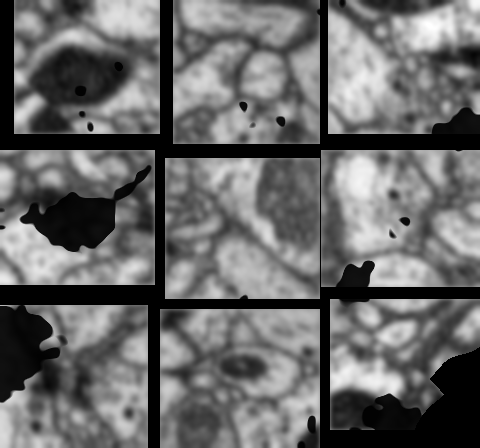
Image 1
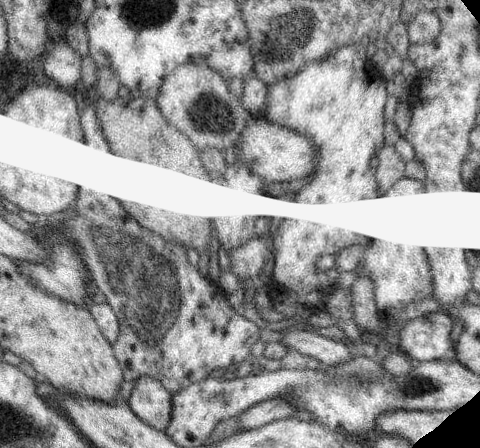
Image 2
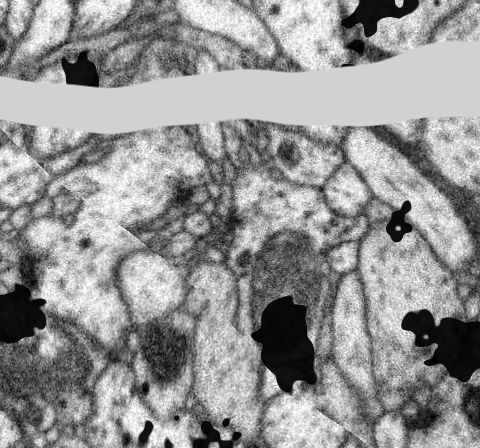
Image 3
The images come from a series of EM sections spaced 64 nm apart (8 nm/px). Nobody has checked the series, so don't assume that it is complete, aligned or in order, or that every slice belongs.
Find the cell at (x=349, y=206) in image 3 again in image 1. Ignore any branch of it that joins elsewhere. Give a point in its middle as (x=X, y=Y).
(x=265, y=76)

